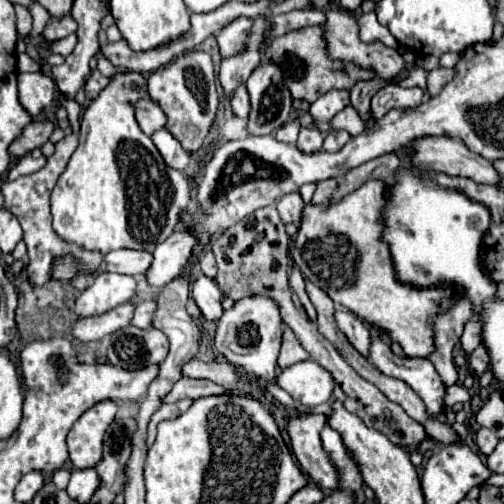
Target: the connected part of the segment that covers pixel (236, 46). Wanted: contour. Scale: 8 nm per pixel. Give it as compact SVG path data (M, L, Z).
M237 17L229 25L225 25L217 35L221 55L231 57L235 53L241 53L245 43L247 43L249 29L251 29L251 19L249 17Z

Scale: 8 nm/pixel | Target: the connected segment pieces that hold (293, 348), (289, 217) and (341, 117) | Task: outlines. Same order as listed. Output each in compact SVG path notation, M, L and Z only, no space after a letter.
M283 327L283 339L281 339L281 353L277 359L277 365L281 369L287 369L299 361L307 361L309 353L299 345L295 333L289 327Z
M289 193L289 195L283 195L279 201L277 201L277 211L279 211L279 217L283 223L295 223L299 225L299 219L301 219L301 211L303 211L303 199L299 193Z
M345 107L331 119L331 129L345 129L349 135L359 135L363 131L363 121L353 107Z

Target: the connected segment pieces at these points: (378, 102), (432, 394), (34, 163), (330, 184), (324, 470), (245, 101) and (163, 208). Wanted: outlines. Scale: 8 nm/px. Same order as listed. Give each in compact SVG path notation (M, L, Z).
M387 85L379 89L371 99L371 111L375 119L381 119L393 107L415 107L421 103L425 91L419 87L401 87L401 85Z
M375 337L369 347L369 361L387 377L405 381L425 403L427 413L433 417L443 415L445 385L437 375L433 363L427 359L401 359L397 357L381 337Z
M30 154L19 159L19 162L12 166L13 169L7 173L7 179L17 179L22 175L29 175L42 168L46 163L44 156L33 158Z
M335 179L317 181L315 185L317 185L317 189L315 189L315 193L313 193L313 201L311 201L311 203L323 203L323 201L327 201L327 199L333 195L333 191L337 189L337 181L335 181Z
M307 415L289 421L289 437L293 455L299 467L309 475L323 491L335 491L339 485L339 473L331 465L327 453L321 447L319 431L323 429L323 415Z
M245 87L235 89L235 93L233 93L231 99L229 99L229 105L231 105L231 111L233 111L237 117L247 119L247 115L249 115L249 95L247 95L247 89L245 89Z
M123 73L111 77L111 83L99 93L81 117L79 147L75 149L67 169L59 177L51 195L51 213L55 233L87 251L109 253L115 249L139 249L153 253L155 245L163 243L177 227L181 211L189 205L189 181L187 177L165 165L157 147L145 135L135 119L133 103L145 95L145 77L141 73Z

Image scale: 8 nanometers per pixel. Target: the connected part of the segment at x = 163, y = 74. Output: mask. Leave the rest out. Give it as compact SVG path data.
M189 51L173 59L171 63L159 67L155 73L149 75L147 93L155 103L159 103L159 107L167 115L165 129L181 143L181 147L191 153L199 151L209 129L213 127L219 105L211 57L203 51Z

